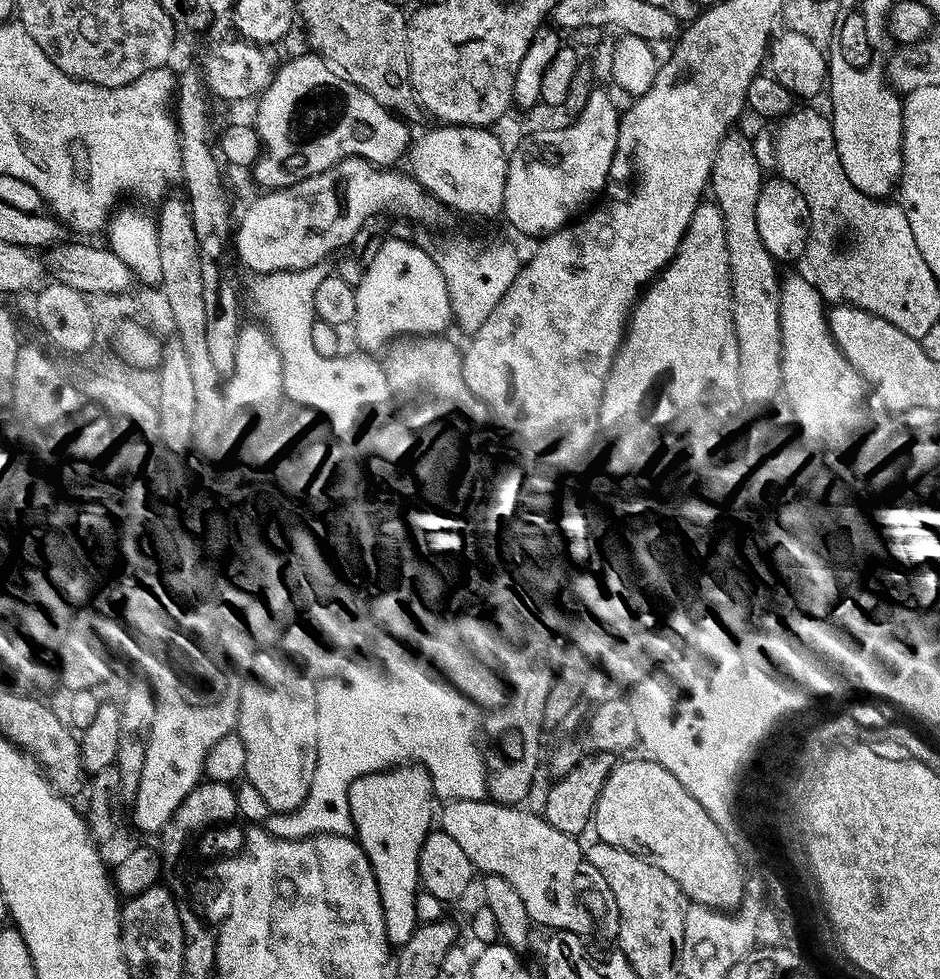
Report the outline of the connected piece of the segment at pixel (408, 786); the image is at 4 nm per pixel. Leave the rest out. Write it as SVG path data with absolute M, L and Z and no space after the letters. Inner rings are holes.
M411 764L364 775L347 788L354 836L374 872L388 943L392 946L410 942L418 927L416 892L421 891L418 854L434 822L435 785L432 773Z

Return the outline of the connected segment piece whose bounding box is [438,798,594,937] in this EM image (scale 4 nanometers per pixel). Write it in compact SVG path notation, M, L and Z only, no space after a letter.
M491 798L483 800L449 800L438 812L439 831L450 834L454 842L458 842L466 858L470 858L473 869L477 873L489 872L497 881L513 887L525 906L526 914L531 923L555 930L557 932L573 932L583 937L591 937L592 916L584 909L580 896L576 893L576 875L582 868L582 844L575 836L562 834L562 830L554 830L550 822L546 822L543 815L523 812L525 809L511 804L497 804Z

